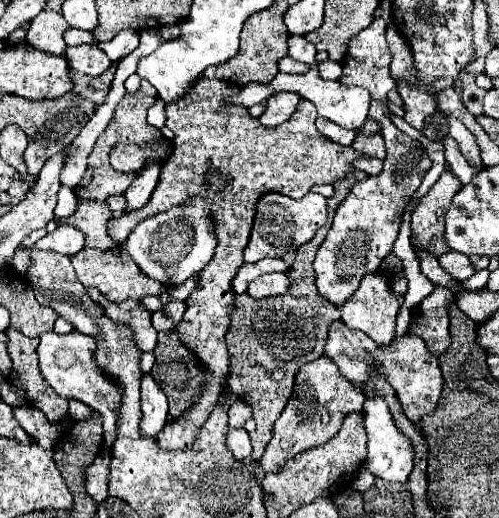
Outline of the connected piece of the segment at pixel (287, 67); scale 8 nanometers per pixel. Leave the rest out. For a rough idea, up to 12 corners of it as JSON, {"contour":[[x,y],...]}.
{"contour":[[285,55],[277,63],[279,73],[307,73],[309,66]]}

